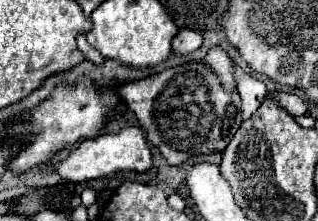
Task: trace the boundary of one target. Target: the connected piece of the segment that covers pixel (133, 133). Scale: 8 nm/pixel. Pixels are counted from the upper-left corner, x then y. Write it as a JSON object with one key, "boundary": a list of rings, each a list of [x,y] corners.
{"boundary":[[[132,126],[120,130],[118,134],[102,134],[96,140],[82,140],[78,148],[74,148],[72,154],[60,162],[58,174],[70,182],[86,182],[86,180],[104,178],[110,172],[118,170],[134,170],[142,173],[151,167],[152,153],[146,144],[146,138],[138,126]]]}

